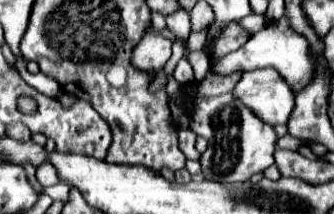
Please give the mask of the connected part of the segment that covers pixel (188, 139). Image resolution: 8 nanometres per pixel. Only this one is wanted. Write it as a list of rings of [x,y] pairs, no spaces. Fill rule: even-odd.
[[[179,128],[179,148],[191,160],[199,160],[199,152],[195,150],[195,132],[189,128]]]

